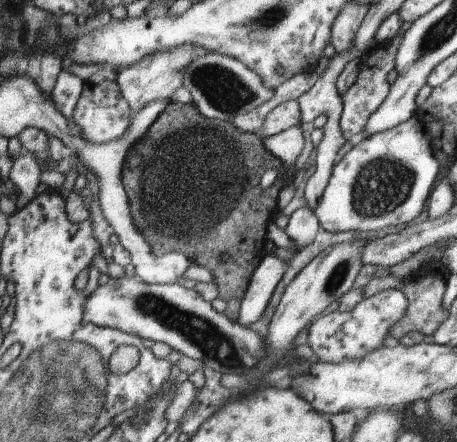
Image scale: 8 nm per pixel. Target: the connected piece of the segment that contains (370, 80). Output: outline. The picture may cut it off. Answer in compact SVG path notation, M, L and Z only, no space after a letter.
M400 32L400 36L394 36L392 40L382 43L382 46L378 44L375 49L367 51L360 58L360 72L358 72L356 82L341 96L343 112L339 124L345 141L350 140L352 136L364 129L368 118L378 110L382 102L388 97L391 88L388 83L388 73L394 69L396 52L398 52L398 46L402 40L404 40L404 32Z

